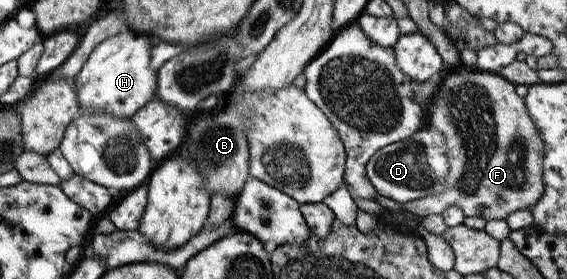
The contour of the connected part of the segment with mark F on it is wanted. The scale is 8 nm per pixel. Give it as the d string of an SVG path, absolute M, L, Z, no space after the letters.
M449 71L434 93L427 114L427 126L435 128L441 132L445 138L445 154L447 155L447 162L449 164L449 173L447 173L447 177L445 177L446 190L441 194L434 194L433 196L427 196L423 199L400 203L402 208L421 217L426 217L429 216L429 214L441 215L443 210L449 208L449 206L457 205L464 212L466 217L482 216L487 221L495 219L503 220L506 216L509 216L511 212L530 209L541 196L543 196L545 186L543 181L543 160L545 158L546 149L531 116L529 116L529 112L526 110L524 100L519 98L517 93L515 93L515 87L516 85L514 83L503 78L501 75L494 74L494 72Z

